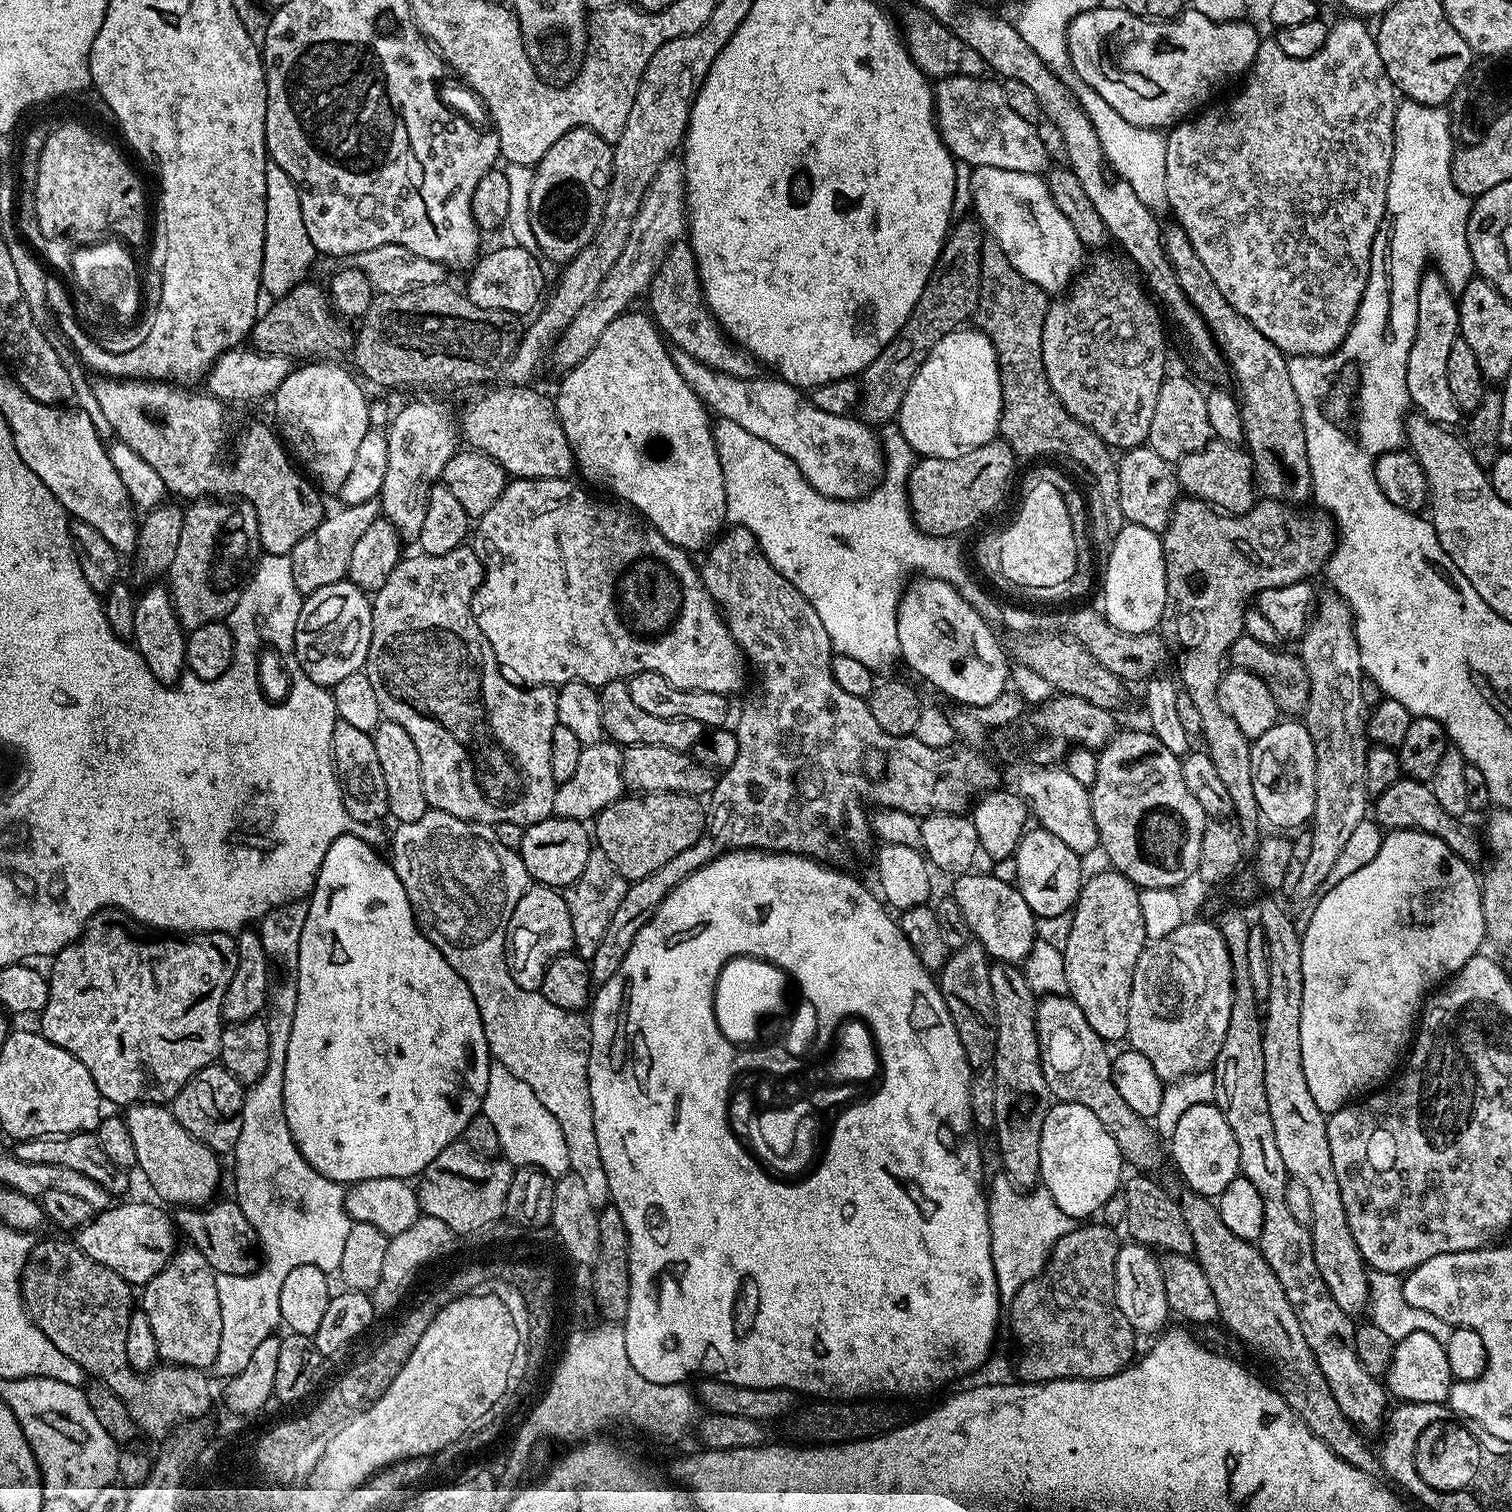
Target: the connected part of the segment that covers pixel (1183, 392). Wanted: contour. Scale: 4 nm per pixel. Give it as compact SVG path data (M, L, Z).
M1168 374L1162 382L1162 390L1158 390L1158 406L1154 410L1154 419L1150 421L1150 434L1146 444L1154 450L1154 454L1162 454L1162 458L1170 462L1180 461L1184 456L1202 450L1214 439L1210 430L1210 418L1206 411L1205 389L1200 389L1201 385L1195 379L1192 380L1187 380L1184 376Z

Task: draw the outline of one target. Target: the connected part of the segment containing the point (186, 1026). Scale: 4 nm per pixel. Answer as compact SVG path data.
M103 908L93 914L91 923L80 933L77 940L72 940L64 949L57 952L51 961L52 973L48 972L48 1001L39 1013L38 1031L54 1046L74 1054L86 1070L90 1070L90 1078L94 1078L94 1086L98 1086L101 1097L112 1104L162 1104L167 1105L182 1090L184 1083L198 1070L207 1068L217 1059L220 1051L220 1033L222 1021L220 1007L226 994L226 986L230 986L230 978L234 978L234 966L238 966L235 939L227 932L198 932L195 934L153 934L137 924L132 917L118 908Z

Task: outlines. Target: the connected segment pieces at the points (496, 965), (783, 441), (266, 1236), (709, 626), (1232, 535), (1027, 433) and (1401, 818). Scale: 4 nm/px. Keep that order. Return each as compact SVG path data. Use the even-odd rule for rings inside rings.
M435 810L422 814L422 818L418 818L418 822L396 824L394 830L396 833L392 836L390 863L394 874L398 874L398 882L402 882L402 886L406 890L406 898L410 898L412 913L416 916L416 927L427 936L428 941L442 954L442 958L446 958L446 962L450 962L450 966L454 966L454 970L463 978L466 986L470 986L470 994L474 994L474 1002L478 1006L478 1014L482 1018L482 1030L486 1034L489 1057L495 1063L506 1066L506 1070L510 1070L510 1074L514 1074L514 1078L522 1078L522 1082L526 1082L526 1086L530 1086L534 1090L534 1094L538 1094L542 1106L546 1106L546 1110L550 1110L550 1114L554 1114L554 1118L558 1118L558 1126L562 1126L562 1138L566 1138L566 1154L570 1154L569 1169L576 1172L578 1178L582 1178L590 1202L596 1209L605 1207L610 1200L610 1182L606 1178L606 1170L602 1166L602 1154L598 1154L598 1134L594 1134L594 1110L590 1102L590 1086L588 1085L588 1059L590 1058L590 1038L592 1037L589 1021L585 1017L583 1020L583 1015L580 1012L562 1010L558 1006L554 1006L554 1002L546 1002L546 998L540 991L522 990L508 973L508 953L506 951L508 918L514 914L514 906L518 906L518 898L522 898L522 894L528 889L530 883L528 871L522 862L519 851L515 848L502 846L502 842L496 840L495 827L487 824L472 824L462 818L454 818L454 814Z
M675 347L672 361L706 408L723 420L732 421L750 434L770 443L796 463L800 472L825 497L858 500L867 496L884 473L885 458L875 429L856 416L840 416L818 410L801 389L776 376L740 377L714 371L705 363Z
M273 995L266 1009L270 1050L268 1065L262 1074L247 1089L242 1110L242 1134L238 1134L238 1142L234 1149L236 1156L236 1193L234 1199L239 1204L242 1214L256 1231L259 1251L262 1253L262 1266L245 1276L226 1274L217 1275L218 1302L222 1306L222 1342L218 1346L218 1356L214 1372L223 1378L238 1378L242 1370L246 1370L250 1358L254 1358L254 1350L281 1327L279 1314L279 1294L286 1274L298 1266L318 1266L324 1273L337 1271L342 1262L342 1249L346 1243L346 1234L350 1234L350 1226L354 1221L348 1217L344 1205L345 1185L318 1174L306 1158L298 1150L294 1138L290 1134L290 1126L284 1113L284 1063L286 1050L290 1042L290 1030L294 1026L295 995Z
M571 479L513 480L516 481L513 484L511 481L505 487L498 502L494 502L494 506L490 506L490 510L486 510L486 514L475 521L474 531L470 536L470 547L476 551L484 567L484 581L472 597L472 613L476 616L486 642L490 642L501 669L507 670L517 681L528 686L559 686L571 680L603 686L611 680L624 680L639 672L662 674L662 678L670 681L675 688L706 690L723 696L733 694L732 692L743 686L746 661L739 646L736 645L735 638L724 625L724 618L718 605L712 601L711 594L702 582L700 568L692 565L693 557L689 553L674 546L674 542L666 542L666 538L662 538L662 534L658 534L658 530L639 512L620 502L607 504L604 500L595 500L587 487L579 488L578 485L571 484Z
M1181 498L1176 501L1176 509L1172 511L1168 529L1162 533L1166 598L1164 616L1158 628L1165 641L1172 642L1177 636L1181 646L1185 648L1184 657L1180 660L1178 680L1186 695L1194 698L1198 714L1202 714L1203 747L1214 762L1214 770L1218 770L1218 778L1222 778L1226 786L1226 794L1230 794L1235 823L1245 837L1257 835L1256 827L1262 824L1262 817L1258 798L1254 798L1250 741L1242 734L1242 730L1238 730L1238 722L1228 716L1228 709L1220 699L1220 679L1226 671L1226 657L1237 638L1244 635L1244 603L1248 599L1249 603L1267 588L1281 588L1312 578L1308 576L1314 575L1319 568L1321 571L1327 565L1338 539L1338 529L1333 517L1327 512L1315 510L1316 512L1300 513L1292 508L1295 507L1289 506L1283 500L1264 498L1251 512L1234 516L1217 511L1204 500Z
M985 239L980 248L980 293L974 317L977 329L984 332L986 338L993 343L997 354L997 365L1001 376L1001 418L999 435L1004 443L1011 446L1017 457L1024 456L1065 456L1076 464L1081 464L1092 475L1096 483L1096 492L1100 495L1100 508L1104 511L1104 524L1115 534L1126 523L1122 514L1122 502L1118 502L1118 463L1113 449L1094 430L1090 430L1082 422L1075 420L1062 406L1062 402L1054 394L1042 364L1042 330L1050 305L1049 293L1043 292L1030 278L1018 274L1002 246L994 239Z
M1401 778L1394 782L1384 793L1377 795L1374 800L1374 819L1384 830L1399 830L1402 828L1416 828L1420 832L1433 832L1458 858L1467 864L1476 866L1482 860L1482 840L1472 828L1464 825L1463 819L1446 814L1442 806L1438 806L1438 798L1434 798L1431 787L1419 780ZM1376 812L1376 813L1375 813Z

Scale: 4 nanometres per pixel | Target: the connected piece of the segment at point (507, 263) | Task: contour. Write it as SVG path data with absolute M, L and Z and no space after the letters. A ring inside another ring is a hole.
M508 242L505 248L486 252L477 259L467 273L467 276L469 275L468 288L466 287L468 300L474 302L474 306L482 306L482 310L502 310L517 314L530 311L531 313L545 295L544 272L540 269L541 261L537 253L530 248L521 248L515 242Z

